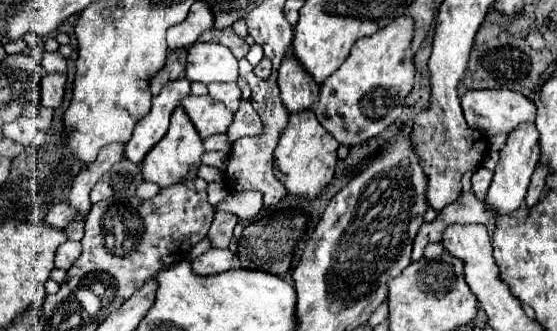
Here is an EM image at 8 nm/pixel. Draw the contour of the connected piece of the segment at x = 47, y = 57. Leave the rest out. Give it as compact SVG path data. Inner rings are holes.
M44 52L44 58L42 58L42 66L44 66L44 72L60 72L60 74L66 74L68 72L68 66L66 66L66 58L60 54L60 52Z

